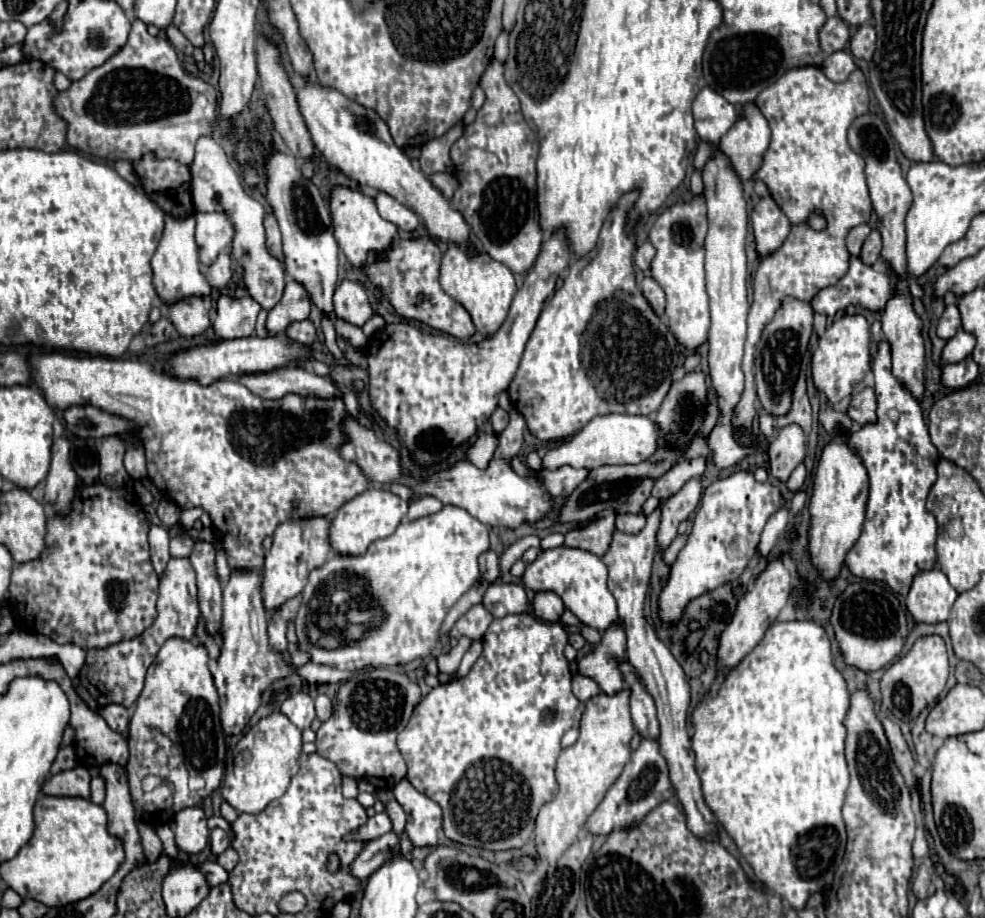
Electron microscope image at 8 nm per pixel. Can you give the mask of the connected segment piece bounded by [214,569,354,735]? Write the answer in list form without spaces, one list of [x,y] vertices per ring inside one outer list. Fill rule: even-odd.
[[[232,569],[230,581],[224,585],[224,615],[222,615],[222,649],[218,657],[218,667],[214,671],[214,683],[218,683],[220,695],[220,709],[222,709],[222,727],[228,735],[242,733],[252,713],[258,709],[264,691],[278,679],[286,677],[288,673],[296,671],[306,681],[320,683],[340,683],[350,679],[354,673],[338,671],[326,665],[306,663],[304,667],[284,665],[280,655],[272,653],[266,637],[268,625],[268,611],[262,601],[262,569],[248,571],[248,569]]]

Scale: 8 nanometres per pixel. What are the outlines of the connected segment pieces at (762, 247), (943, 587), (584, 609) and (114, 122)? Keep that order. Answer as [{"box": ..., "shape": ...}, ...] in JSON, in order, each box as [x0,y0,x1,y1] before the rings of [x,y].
[{"box":[750,197,788,257],"shape":[[[762,197],[750,215],[756,249],[762,257],[770,255],[780,247],[780,223],[788,223],[788,217],[780,211],[780,207],[772,201],[772,197]]]},{"box":[906,567,958,623],"shape":[[[934,567],[914,577],[906,607],[918,623],[942,623],[948,621],[956,597],[958,593],[948,577]]]},{"box":[522,545,618,633],"shape":[[[562,545],[562,547],[556,547],[556,549],[540,551],[540,555],[526,567],[522,583],[526,581],[524,587],[528,587],[534,593],[554,591],[556,595],[560,595],[564,599],[566,607],[582,623],[586,623],[586,625],[598,629],[600,633],[604,633],[618,619],[616,601],[614,601],[612,593],[608,591],[606,577],[608,577],[608,569],[598,555],[584,551],[584,549]]]},{"box":[52,19,218,165],"shape":[[[140,19],[132,21],[128,43],[114,57],[110,57],[104,65],[88,71],[80,81],[72,81],[66,91],[58,91],[52,99],[52,105],[56,115],[66,121],[66,141],[74,149],[110,161],[136,161],[144,153],[154,151],[162,159],[172,157],[184,165],[192,165],[196,141],[202,135],[212,133],[218,119],[218,95],[214,87],[200,77],[186,73],[172,43],[168,39],[152,37]]]}]

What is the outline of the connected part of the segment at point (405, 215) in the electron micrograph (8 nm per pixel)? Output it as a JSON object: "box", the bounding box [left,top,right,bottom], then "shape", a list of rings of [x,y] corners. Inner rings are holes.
{"box":[376,193,420,233],"shape":[[[378,193],[376,195],[376,205],[378,205],[380,215],[386,221],[390,221],[396,227],[400,227],[402,231],[410,231],[412,233],[420,225],[420,217],[412,209],[408,209],[406,205],[402,205],[400,201],[396,201],[394,197],[390,197],[386,193]]]}

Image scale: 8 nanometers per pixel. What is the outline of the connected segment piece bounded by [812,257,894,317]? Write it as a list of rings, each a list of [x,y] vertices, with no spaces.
[[[852,257],[850,259],[848,273],[836,285],[830,285],[830,287],[822,289],[812,299],[812,311],[814,313],[824,313],[824,315],[832,317],[836,311],[846,309],[846,305],[850,305],[850,303],[860,305],[860,307],[866,307],[870,311],[882,311],[884,305],[886,305],[886,301],[892,297],[892,293],[894,293],[894,281],[892,281],[892,277],[888,273],[874,271],[872,267],[864,265],[858,257]]]

